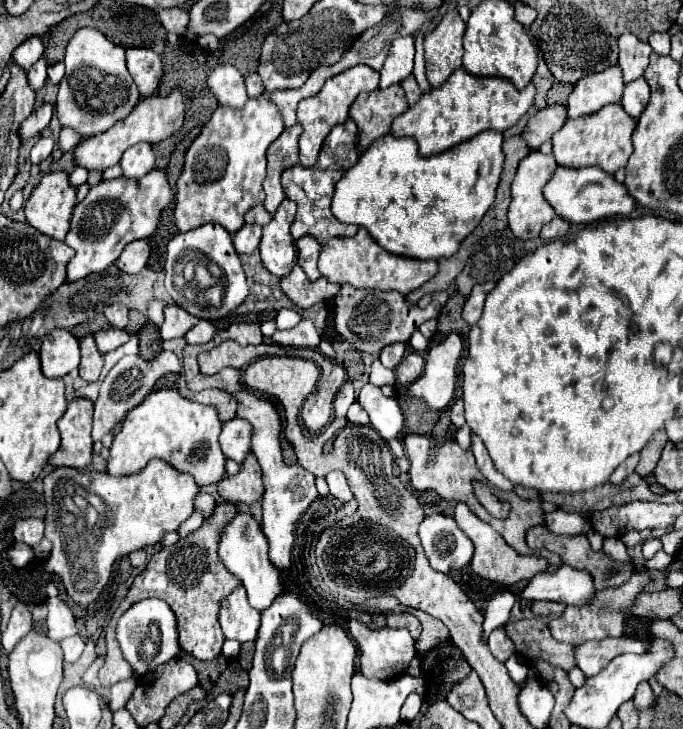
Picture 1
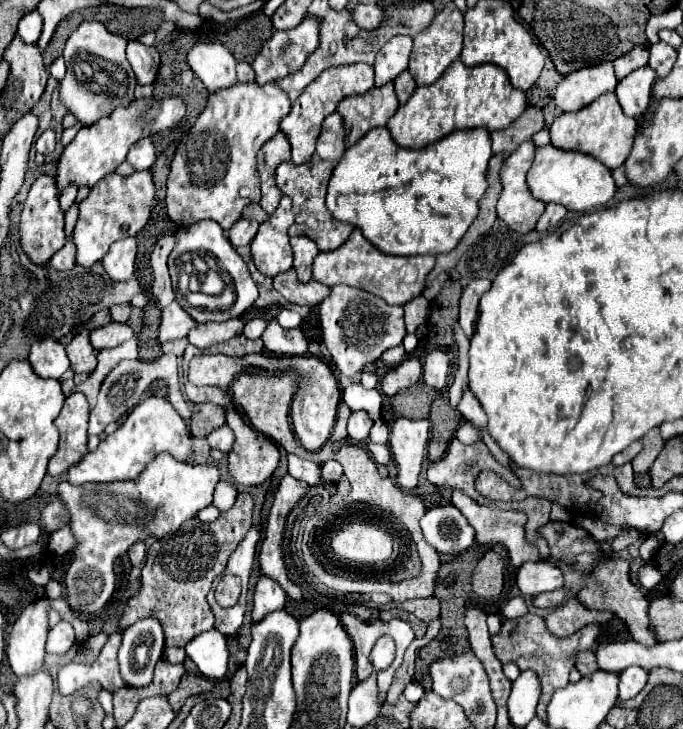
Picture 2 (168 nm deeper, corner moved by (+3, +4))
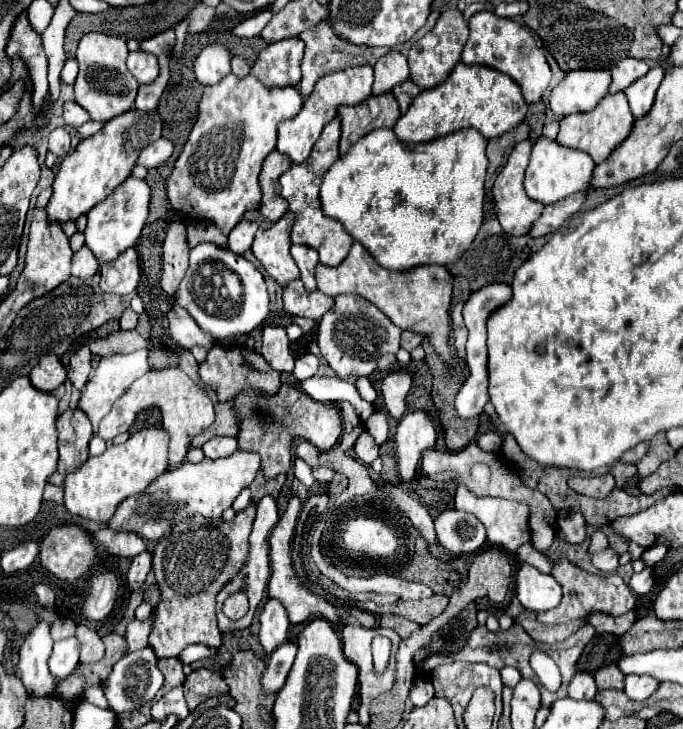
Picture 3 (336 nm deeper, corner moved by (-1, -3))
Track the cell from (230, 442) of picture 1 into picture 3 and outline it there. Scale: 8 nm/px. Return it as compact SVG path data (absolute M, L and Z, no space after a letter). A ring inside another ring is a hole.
M214 436L210 438L204 446L202 446L206 458L224 458L230 456L238 450L236 438L228 438L228 436Z

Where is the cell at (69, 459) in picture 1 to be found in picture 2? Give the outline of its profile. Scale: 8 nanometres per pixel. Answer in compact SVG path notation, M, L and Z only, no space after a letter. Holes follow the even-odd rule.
M72 393L66 397L64 407L54 421L60 431L60 445L56 455L48 463L50 475L60 475L68 467L80 463L84 453L88 453L86 447L86 427L88 427L88 401L80 393Z

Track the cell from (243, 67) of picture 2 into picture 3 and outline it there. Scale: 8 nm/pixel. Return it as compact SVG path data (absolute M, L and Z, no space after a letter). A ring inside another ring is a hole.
M234 56L230 66L232 66L232 74L236 74L238 78L246 78L250 74L250 66L246 64L246 60L242 56Z

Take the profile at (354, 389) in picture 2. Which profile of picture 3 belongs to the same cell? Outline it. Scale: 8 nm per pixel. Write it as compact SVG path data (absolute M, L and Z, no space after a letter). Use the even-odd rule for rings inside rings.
M310 376L306 380L300 380L300 390L306 392L310 398L318 400L318 402L336 402L336 400L348 400L358 416L362 418L362 422L374 412L372 404L362 400L356 392L356 386L340 380L340 378L320 378L320 376Z

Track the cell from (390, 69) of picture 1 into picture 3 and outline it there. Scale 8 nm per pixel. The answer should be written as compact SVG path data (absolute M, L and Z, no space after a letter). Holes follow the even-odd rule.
M392 50L388 54L384 54L376 66L374 66L374 86L372 86L372 94L384 94L390 92L394 86L398 86L400 82L408 80L408 62L406 56L402 56L400 52Z

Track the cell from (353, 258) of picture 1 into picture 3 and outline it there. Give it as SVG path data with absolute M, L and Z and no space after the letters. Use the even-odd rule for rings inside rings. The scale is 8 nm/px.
M354 242L350 254L340 266L328 268L324 264L318 264L315 269L315 279L320 292L328 296L358 294L366 298L368 302L372 302L374 306L378 306L378 310L382 310L398 328L422 334L434 346L434 352L440 356L442 364L446 366L448 376L458 374L460 362L454 354L454 348L448 344L448 338L450 338L448 312L450 312L450 296L452 296L452 276L444 266L426 264L408 272L392 272L382 268L360 242Z

